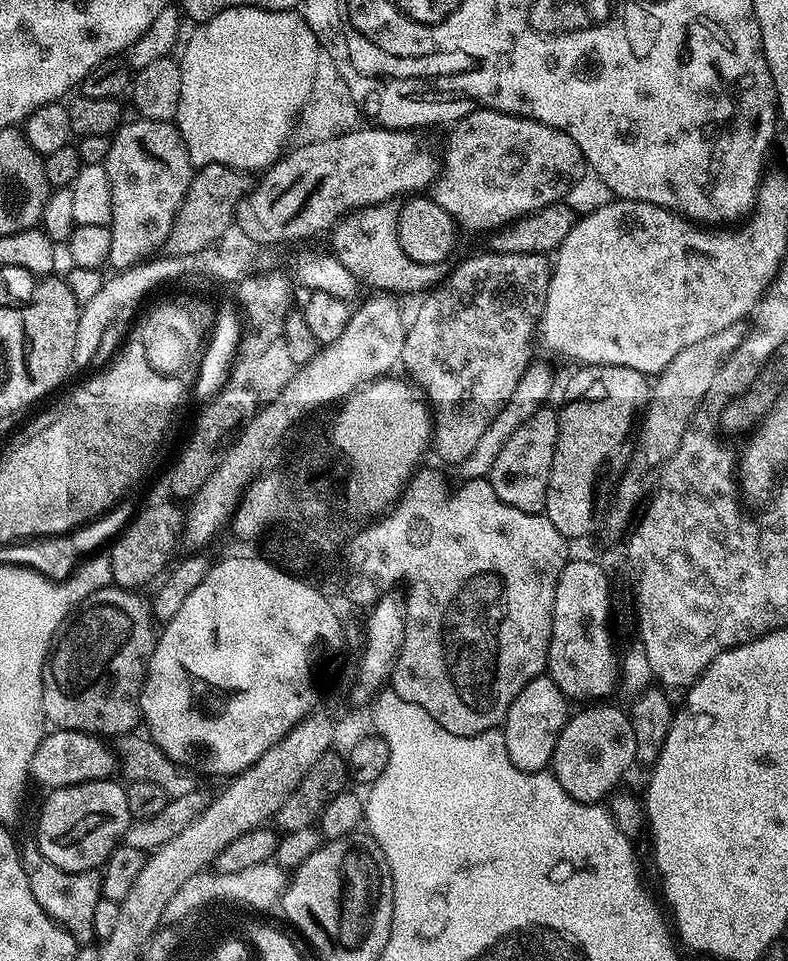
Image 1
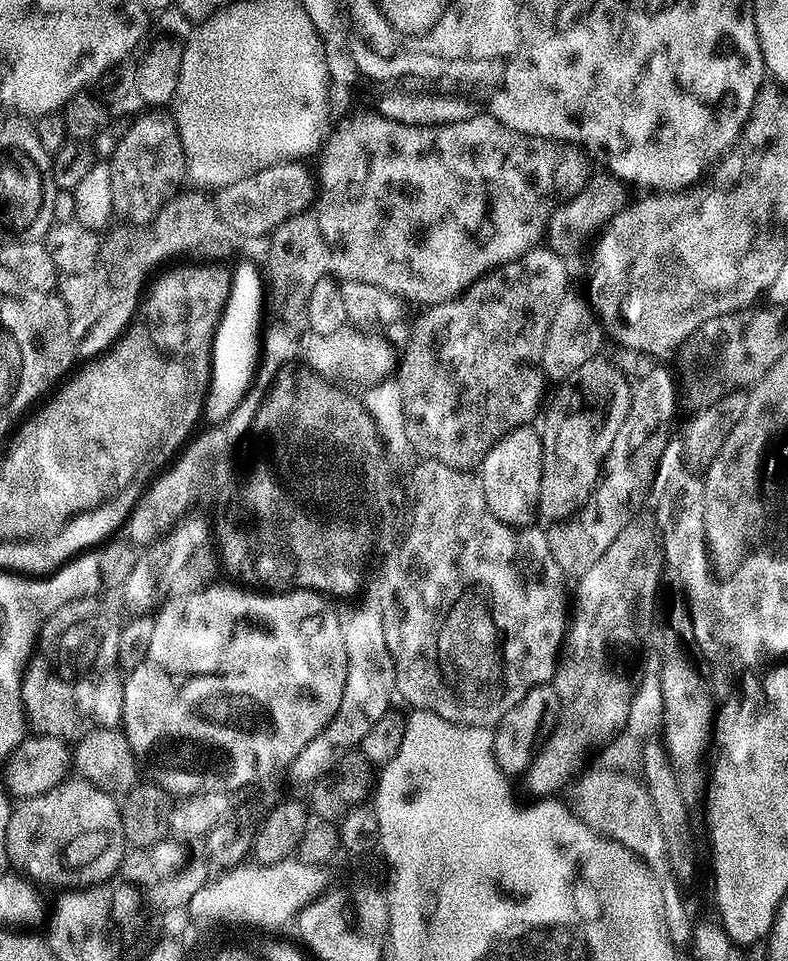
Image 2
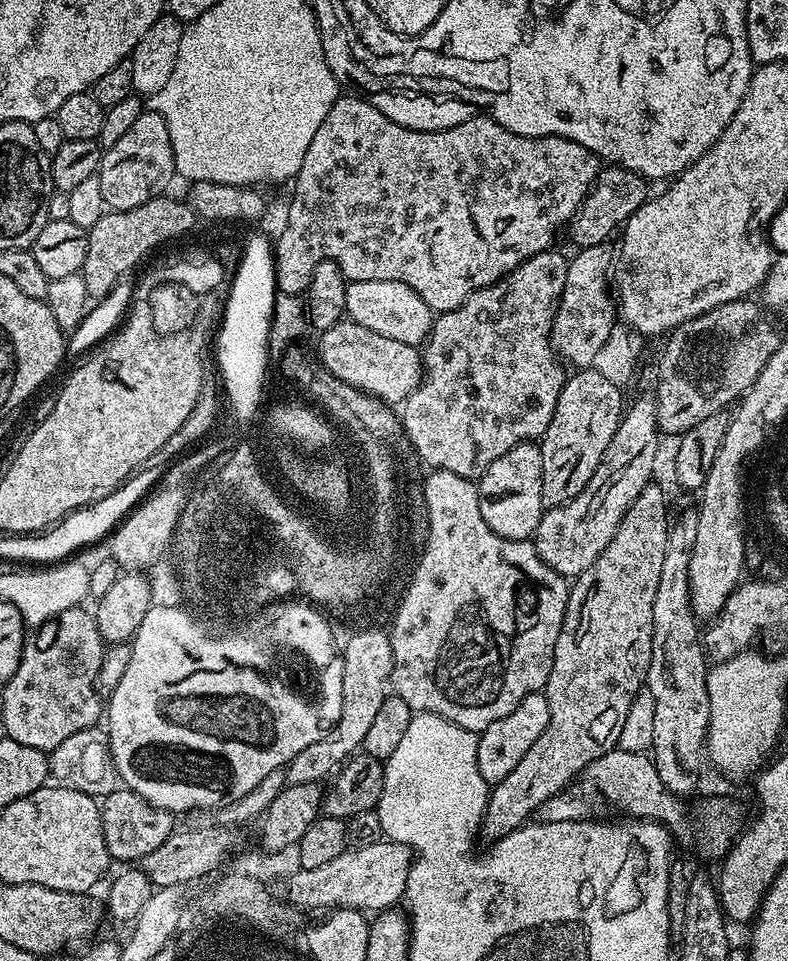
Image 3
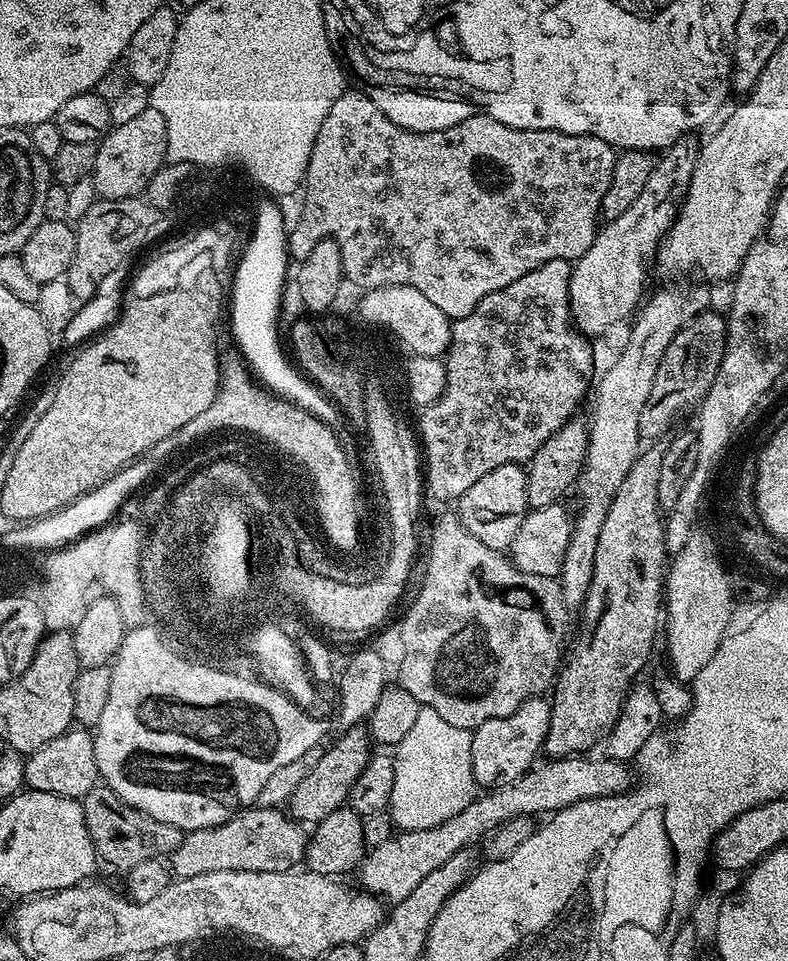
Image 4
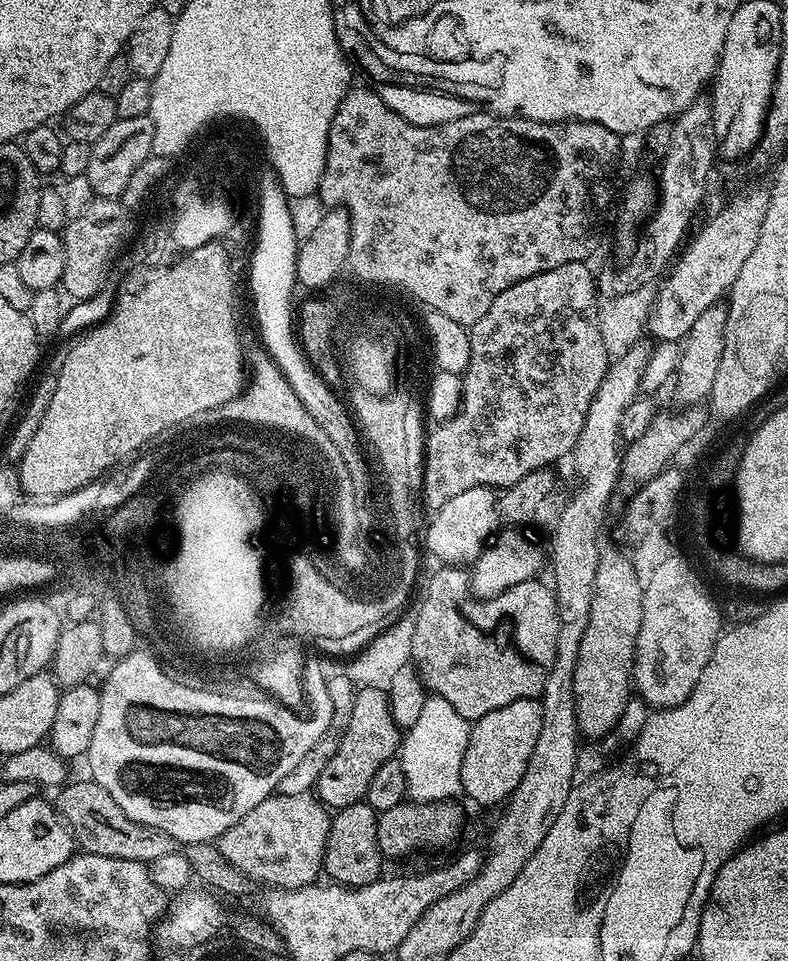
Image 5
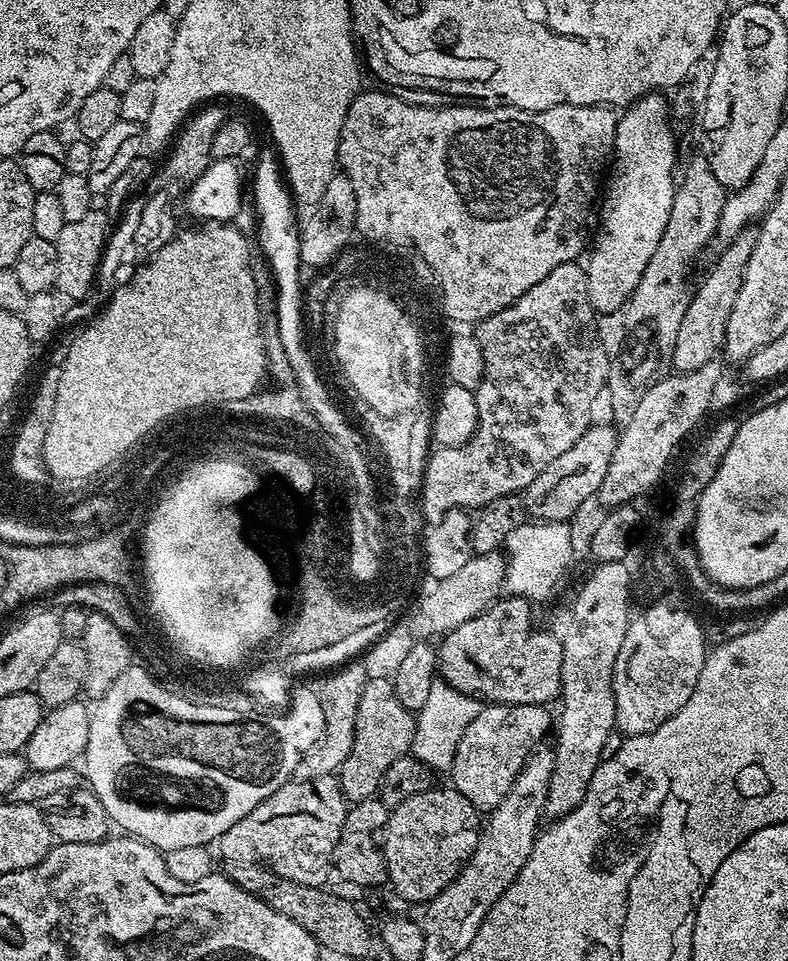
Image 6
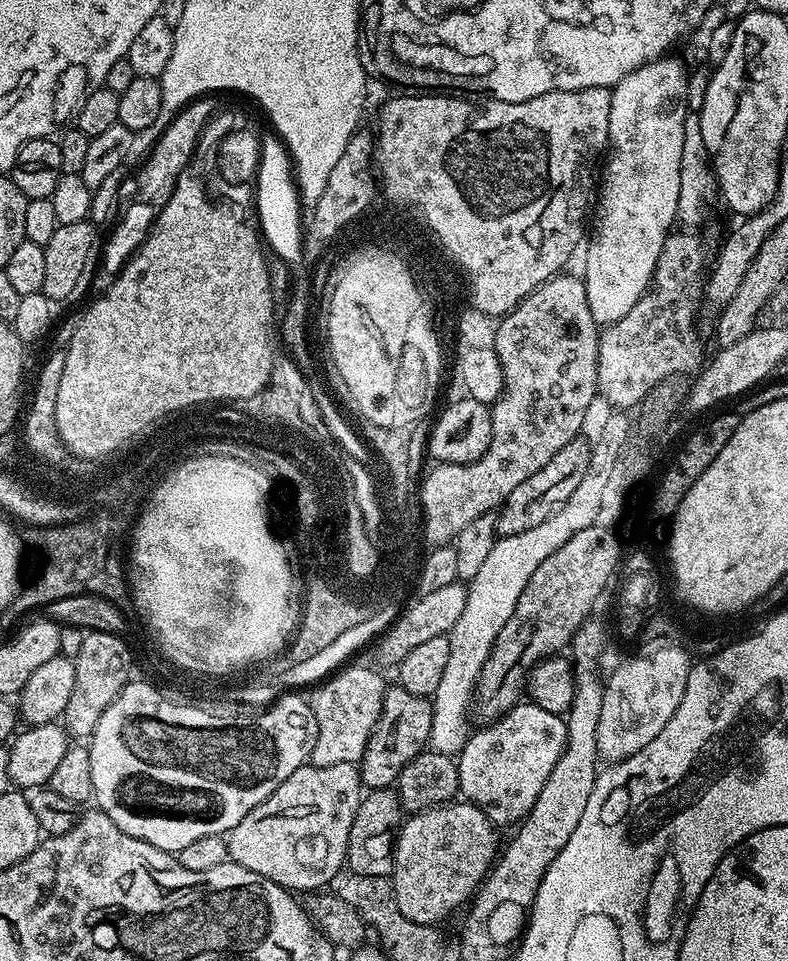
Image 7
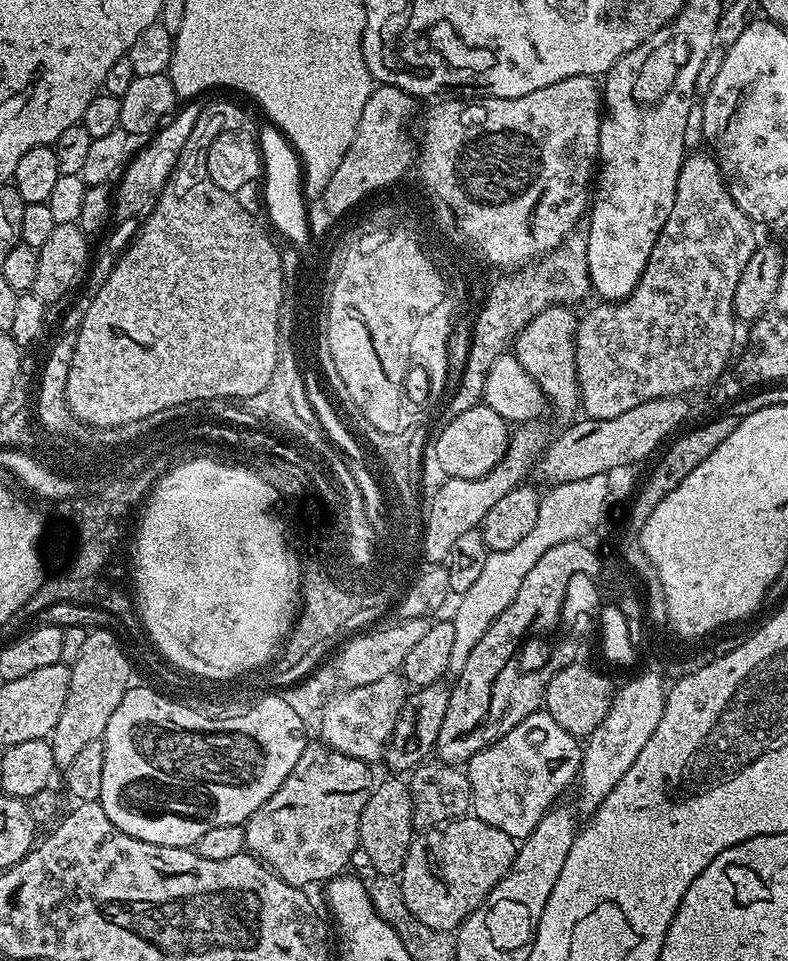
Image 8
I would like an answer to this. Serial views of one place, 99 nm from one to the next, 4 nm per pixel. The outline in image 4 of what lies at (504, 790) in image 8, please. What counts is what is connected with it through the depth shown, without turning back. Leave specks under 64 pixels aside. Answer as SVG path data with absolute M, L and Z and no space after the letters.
M531 696L529 700L522 702L522 706L518 706L518 710L514 710L514 714L506 718L490 718L482 722L482 726L475 728L471 733L470 762L477 785L484 790L501 788L503 784L513 784L517 778L533 767L537 763L536 755L539 757L544 747L544 739L548 733L551 717L551 703L544 696Z

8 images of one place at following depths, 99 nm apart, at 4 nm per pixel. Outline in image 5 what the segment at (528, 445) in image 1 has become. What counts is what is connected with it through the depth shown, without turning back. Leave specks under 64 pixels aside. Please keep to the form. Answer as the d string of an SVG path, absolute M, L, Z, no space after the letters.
M475 487L474 490L466 490L462 494L457 494L455 498L450 498L450 502L444 503L441 508L437 508L431 513L432 521L427 521L426 527L422 532L422 544L424 540L425 546L438 559L444 560L440 562L443 562L445 565L471 566L475 564L476 559L484 552L486 545L493 539L494 533L501 527L500 512L496 508L497 499L497 493L493 489L482 487Z

